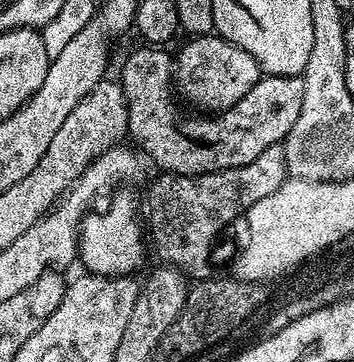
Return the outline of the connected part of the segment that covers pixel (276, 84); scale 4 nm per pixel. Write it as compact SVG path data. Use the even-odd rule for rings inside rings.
M163 47L142 48L133 50L124 59L117 80L127 100L130 140L144 154L147 152L164 173L192 177L253 163L261 151L282 143L293 123L297 123L297 115L301 115L301 99L305 99L302 76L263 75L233 107L214 115L182 117L170 101L171 93L173 97L172 54L167 54L168 50Z

